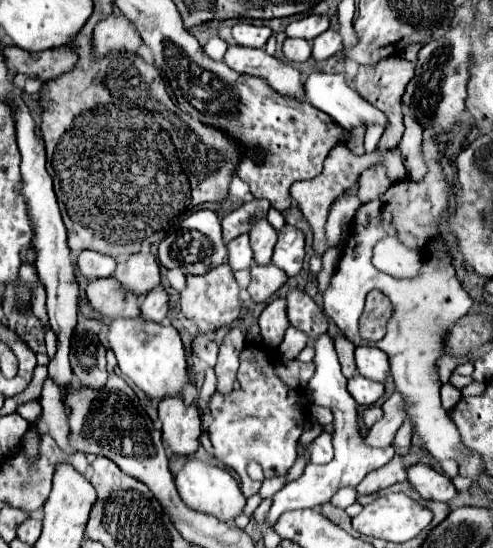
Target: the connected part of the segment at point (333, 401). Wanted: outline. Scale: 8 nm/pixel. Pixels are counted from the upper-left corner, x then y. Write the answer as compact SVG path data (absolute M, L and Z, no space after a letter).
M327 333L315 335L311 339L311 345L315 349L315 375L311 377L307 391L311 395L311 399L315 401L315 405L327 407L333 411L333 447L335 447L335 457L331 463L327 465L307 465L303 475L291 483L287 483L281 491L277 491L273 495L273 505L265 517L265 525L269 529L273 529L273 525L277 523L277 519L281 517L281 513L289 511L289 509L307 509L307 507L317 507L323 505L327 501L331 501L331 497L345 485L359 485L363 481L363 477L369 471L375 471L379 467L383 467L385 463L389 463L395 455L393 447L385 447L385 449L373 449L367 447L363 443L363 433L359 427L359 415L357 415L357 403L355 399L347 393L347 379L341 373L341 365L337 361L337 353L333 347L333 339Z

